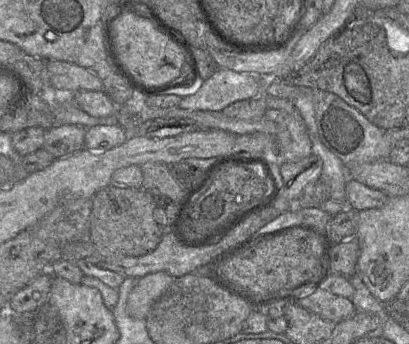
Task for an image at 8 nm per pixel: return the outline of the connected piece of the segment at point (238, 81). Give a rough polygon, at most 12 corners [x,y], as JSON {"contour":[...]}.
{"contour":[[218,68],[178,107],[222,111],[265,94],[258,73]]}

